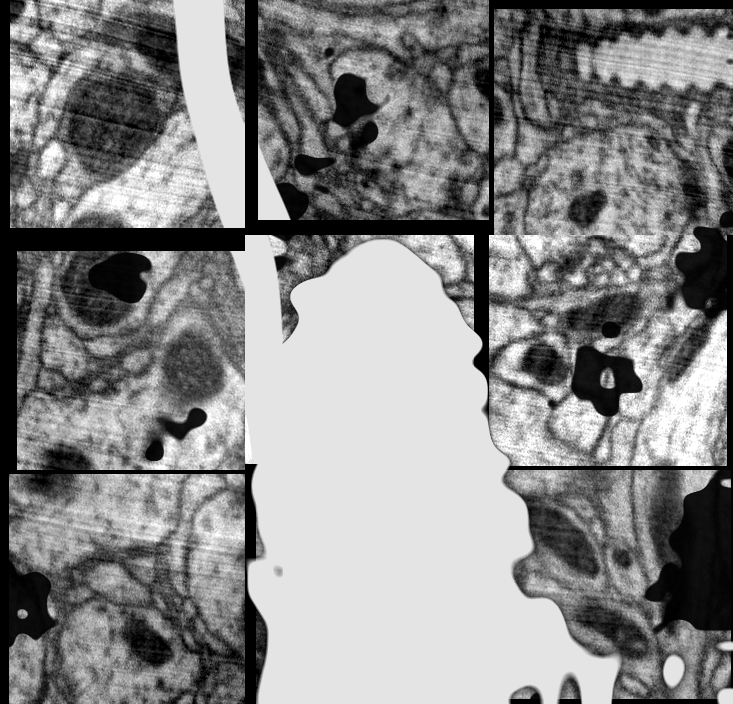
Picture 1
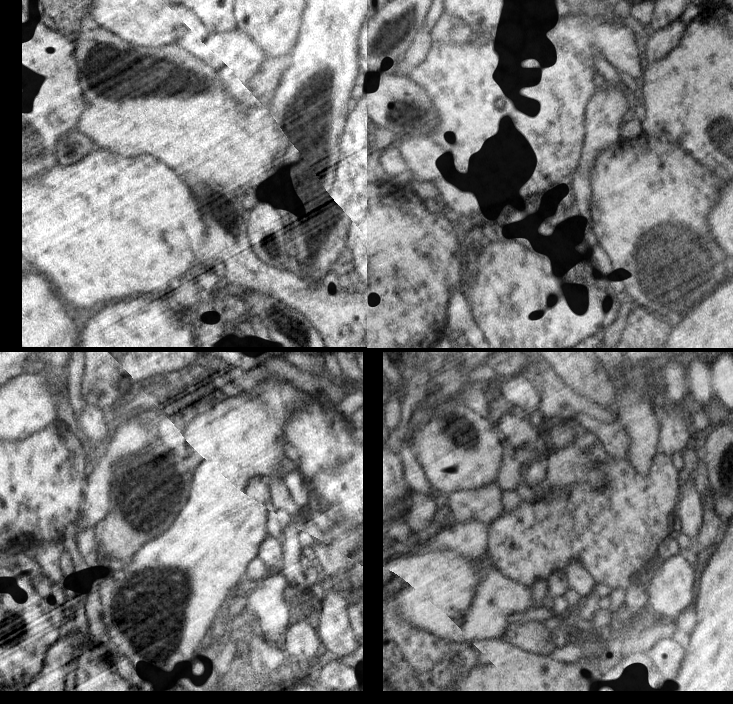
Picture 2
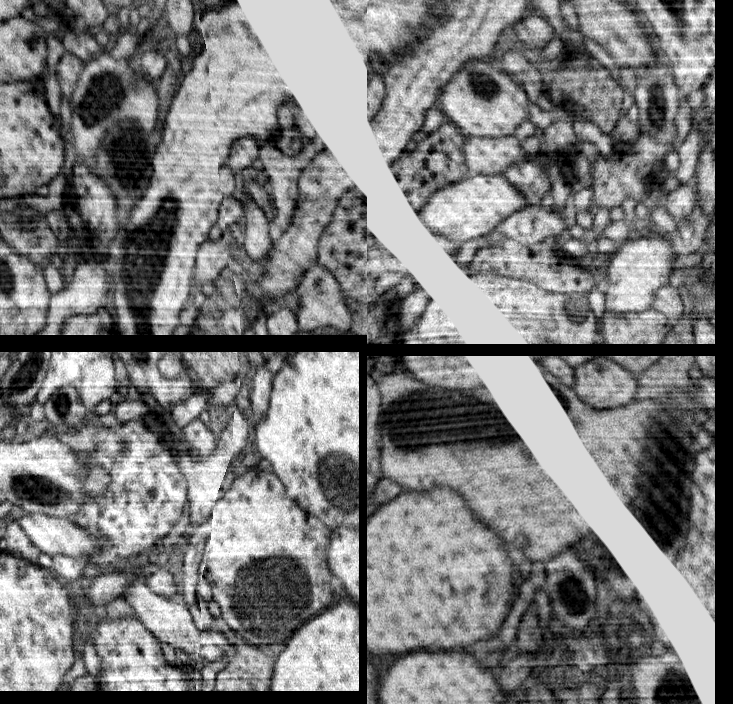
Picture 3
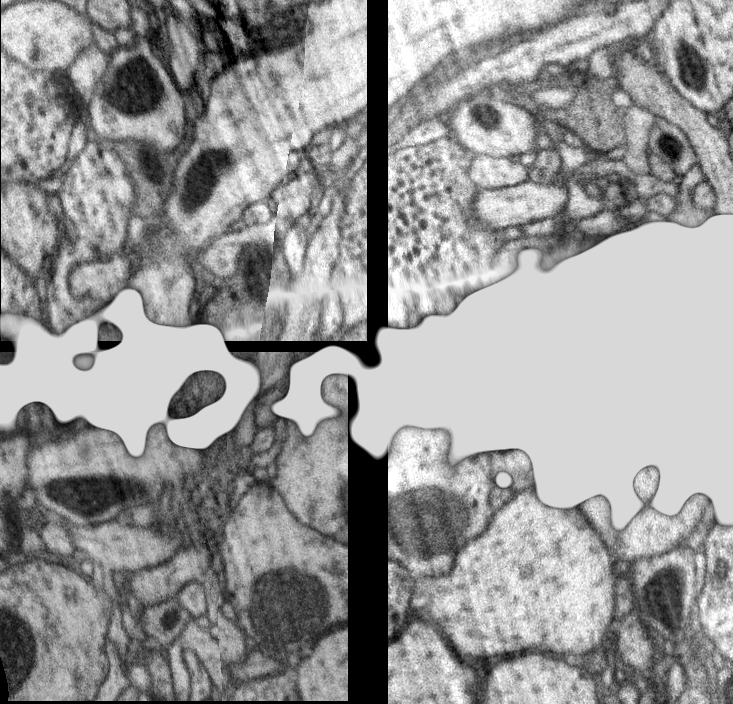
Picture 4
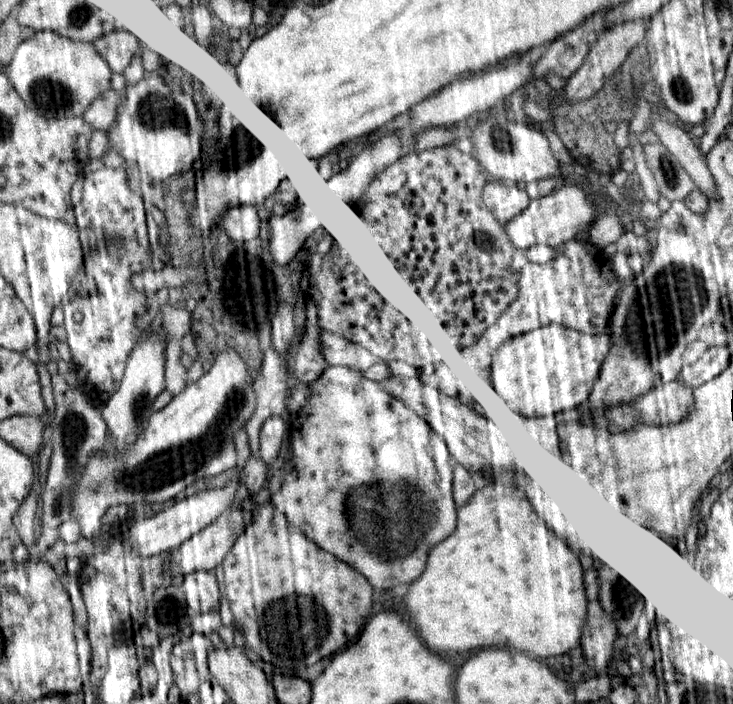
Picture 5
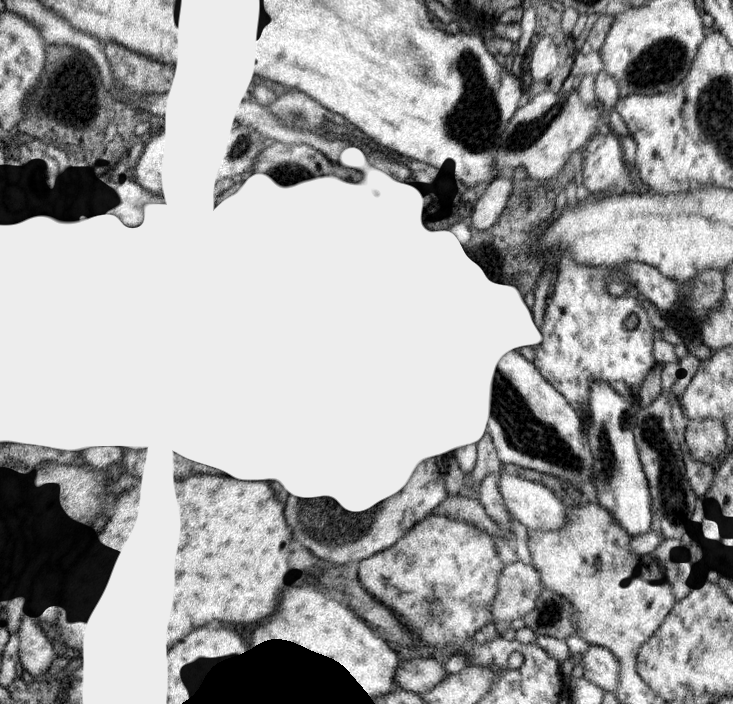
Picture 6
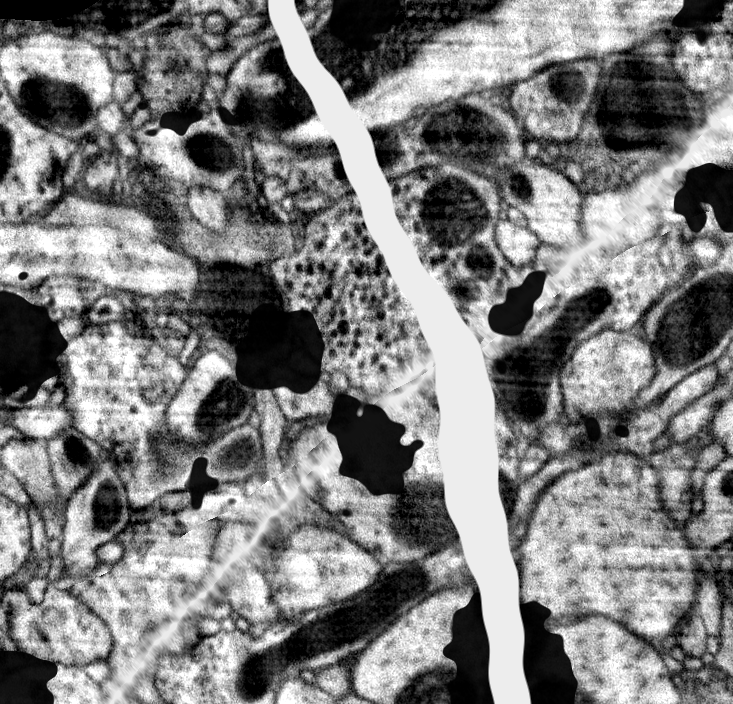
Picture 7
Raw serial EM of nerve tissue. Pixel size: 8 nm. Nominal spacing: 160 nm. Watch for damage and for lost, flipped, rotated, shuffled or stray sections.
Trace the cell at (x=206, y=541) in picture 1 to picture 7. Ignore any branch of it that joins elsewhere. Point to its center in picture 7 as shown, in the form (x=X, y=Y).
(x=321, y=568)

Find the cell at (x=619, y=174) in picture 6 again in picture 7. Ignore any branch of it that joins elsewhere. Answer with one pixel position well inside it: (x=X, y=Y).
(x=102, y=171)

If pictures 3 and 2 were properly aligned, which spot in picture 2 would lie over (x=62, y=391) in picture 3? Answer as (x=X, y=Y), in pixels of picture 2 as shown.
(x=454, y=28)

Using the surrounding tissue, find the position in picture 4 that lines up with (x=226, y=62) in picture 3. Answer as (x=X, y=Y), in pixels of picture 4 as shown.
(x=256, y=112)

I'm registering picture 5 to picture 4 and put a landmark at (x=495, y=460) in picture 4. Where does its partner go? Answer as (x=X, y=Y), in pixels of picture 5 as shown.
(x=443, y=456)

